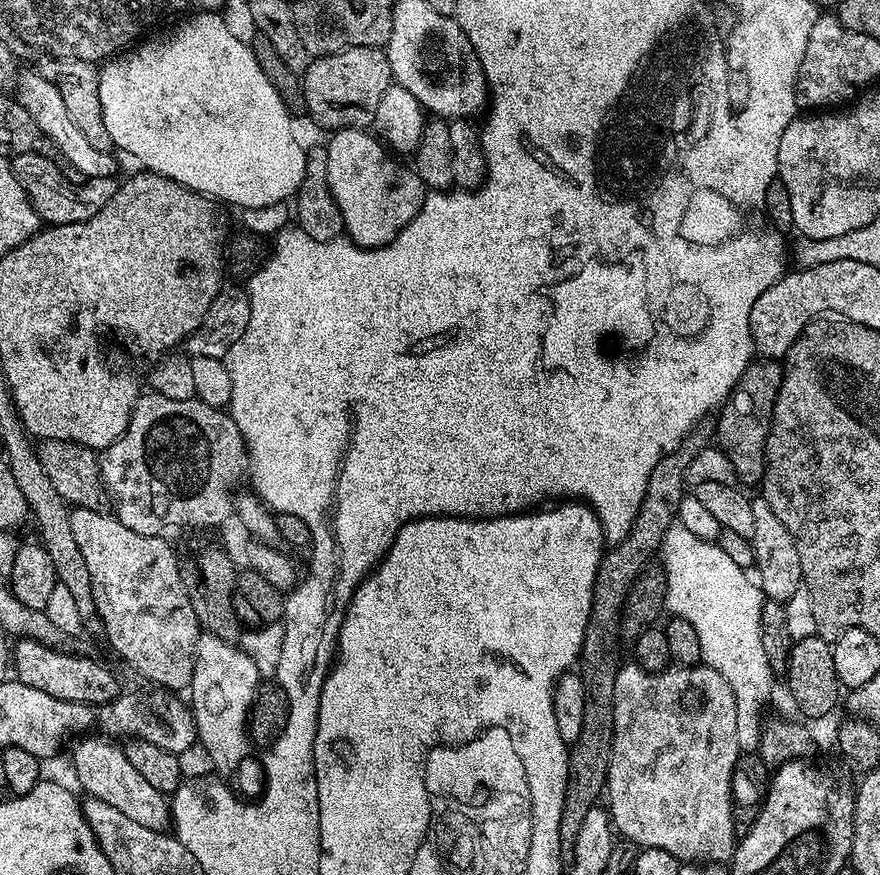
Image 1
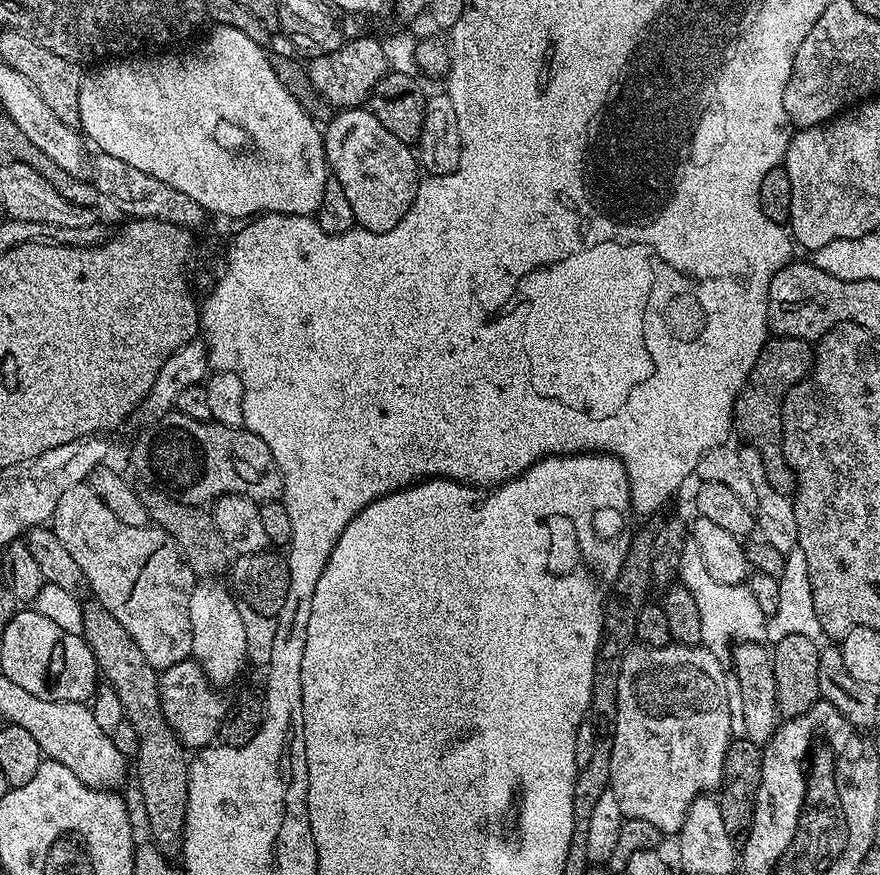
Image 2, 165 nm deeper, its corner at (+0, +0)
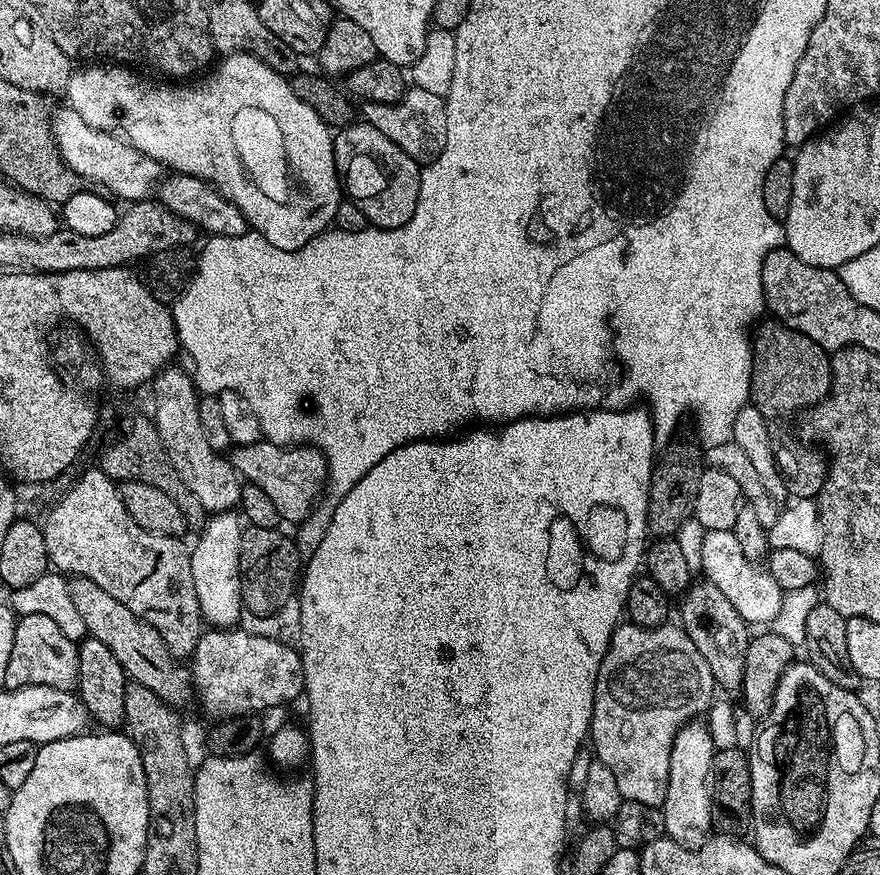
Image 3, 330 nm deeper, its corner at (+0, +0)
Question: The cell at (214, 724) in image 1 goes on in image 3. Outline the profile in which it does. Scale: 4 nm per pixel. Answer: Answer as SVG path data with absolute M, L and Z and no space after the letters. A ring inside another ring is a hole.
M218 512L213 513L203 524L201 527L201 534L195 544L195 546L191 547L190 550L190 574L194 574L194 594L198 594L198 606L200 607L201 617L205 621L208 620L212 624L217 624L220 627L220 630L228 630L224 628L228 628L231 624L235 625L237 621L239 621L240 613L242 611L242 605L240 603L240 542L241 542L241 534L243 532L244 526L241 520L241 517L235 512Z

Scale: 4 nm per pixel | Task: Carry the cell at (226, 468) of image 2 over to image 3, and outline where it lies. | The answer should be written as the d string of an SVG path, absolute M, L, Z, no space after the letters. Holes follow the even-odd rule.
M261 438L256 444L241 444L230 454L232 465L247 483L258 486L278 506L281 521L303 522L325 495L328 483L328 463L319 448L271 444Z

